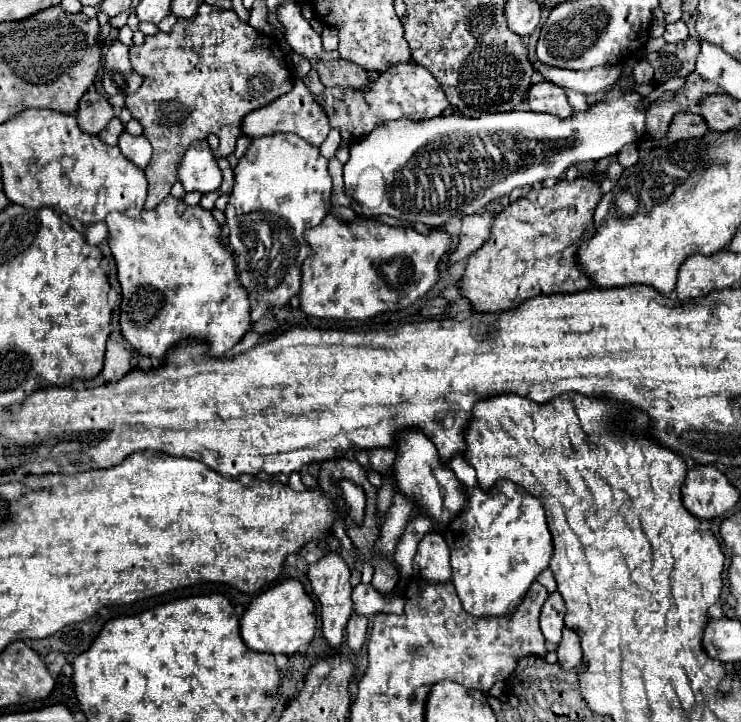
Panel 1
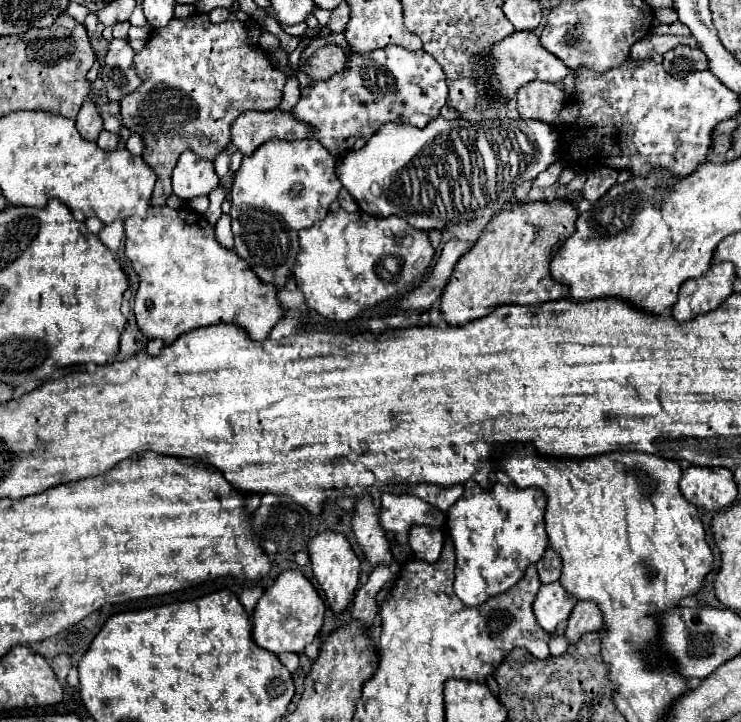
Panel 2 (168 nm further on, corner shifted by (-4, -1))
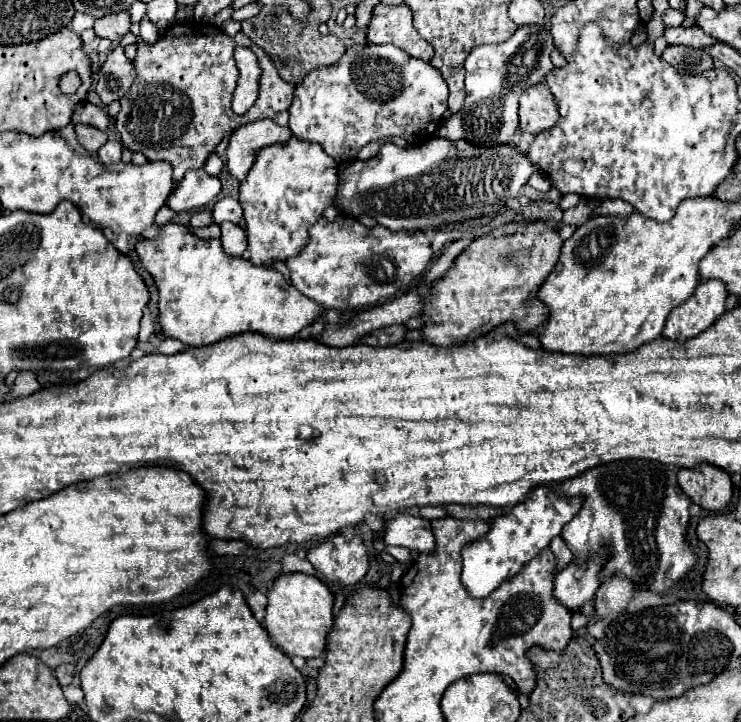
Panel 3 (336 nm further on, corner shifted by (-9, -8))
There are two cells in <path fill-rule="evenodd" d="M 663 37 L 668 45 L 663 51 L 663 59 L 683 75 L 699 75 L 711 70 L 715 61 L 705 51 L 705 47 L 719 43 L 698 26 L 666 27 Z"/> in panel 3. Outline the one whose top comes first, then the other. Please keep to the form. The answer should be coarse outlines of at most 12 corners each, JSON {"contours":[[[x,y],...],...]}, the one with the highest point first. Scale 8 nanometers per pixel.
{"contours":[[[698,26],[666,27],[668,45],[703,48],[719,43]],[[667,45],[662,57],[683,75],[716,64],[705,49]]]}

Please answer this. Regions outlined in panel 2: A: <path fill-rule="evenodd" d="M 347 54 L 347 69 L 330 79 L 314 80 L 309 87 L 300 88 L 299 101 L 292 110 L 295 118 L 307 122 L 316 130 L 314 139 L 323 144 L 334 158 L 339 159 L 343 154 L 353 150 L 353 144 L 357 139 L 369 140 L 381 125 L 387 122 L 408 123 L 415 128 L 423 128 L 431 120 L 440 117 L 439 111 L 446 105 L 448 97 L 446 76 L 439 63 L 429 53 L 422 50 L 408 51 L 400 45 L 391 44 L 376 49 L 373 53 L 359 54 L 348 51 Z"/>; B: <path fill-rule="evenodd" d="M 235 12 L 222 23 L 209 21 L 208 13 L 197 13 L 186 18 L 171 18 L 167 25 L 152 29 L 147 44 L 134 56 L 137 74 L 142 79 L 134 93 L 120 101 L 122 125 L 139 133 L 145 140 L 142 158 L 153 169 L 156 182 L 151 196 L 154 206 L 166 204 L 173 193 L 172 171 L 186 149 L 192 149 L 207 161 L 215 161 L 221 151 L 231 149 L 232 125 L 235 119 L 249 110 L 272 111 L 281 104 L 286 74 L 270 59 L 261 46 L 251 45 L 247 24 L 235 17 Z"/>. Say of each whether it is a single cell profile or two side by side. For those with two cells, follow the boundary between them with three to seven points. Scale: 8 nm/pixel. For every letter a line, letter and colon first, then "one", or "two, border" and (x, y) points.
A: one
B: one

